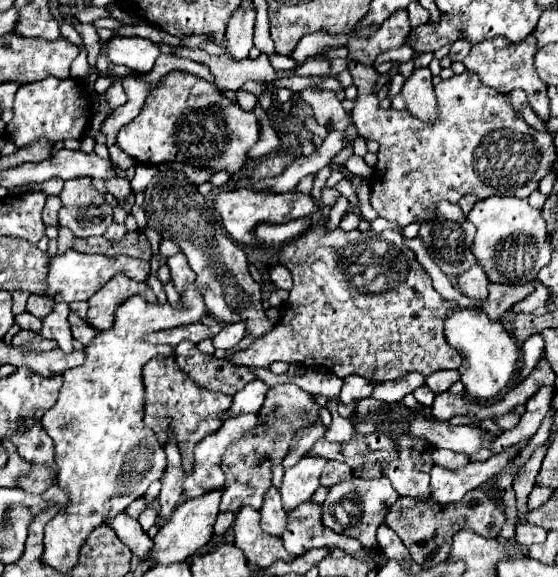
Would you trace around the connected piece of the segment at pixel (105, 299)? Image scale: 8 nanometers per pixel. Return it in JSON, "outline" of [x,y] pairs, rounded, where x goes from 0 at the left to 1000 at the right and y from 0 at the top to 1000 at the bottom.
{"outline":[[[224,475],[203,478],[177,506],[159,516],[159,541],[156,558],[174,572],[195,572],[206,558],[206,537],[235,513],[256,513],[260,523],[281,523],[278,510],[260,489],[231,485]]]}

